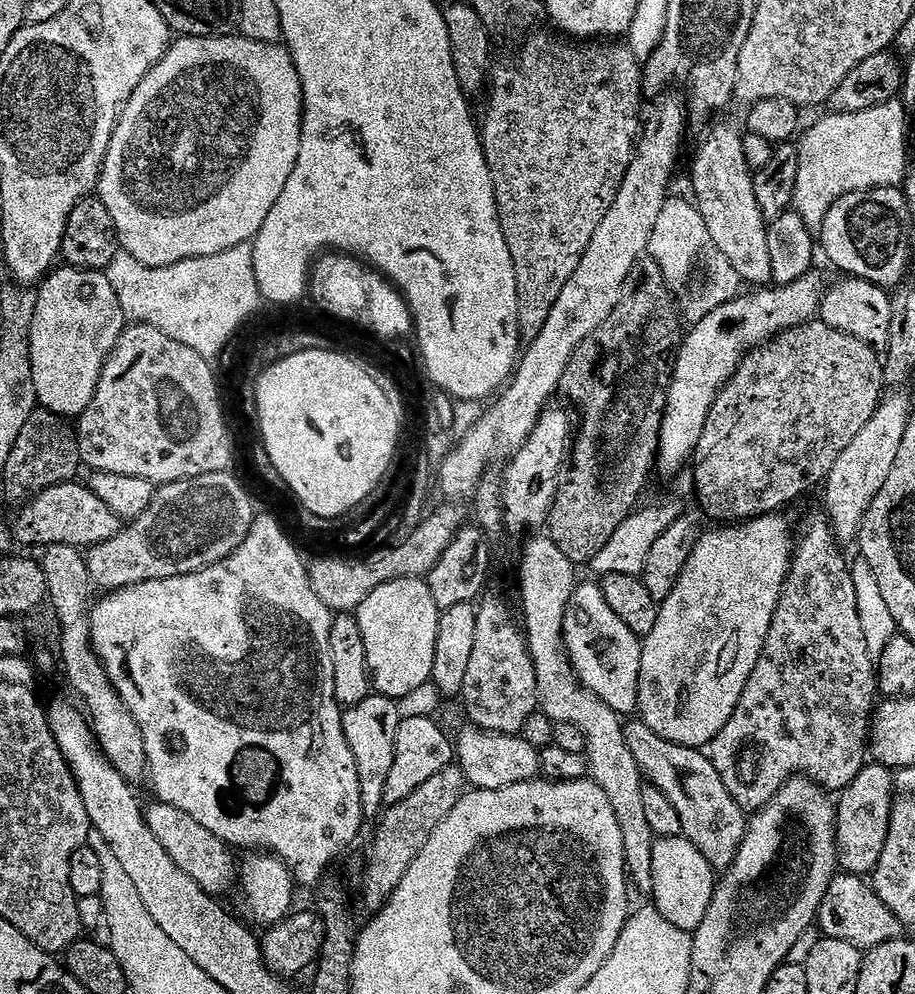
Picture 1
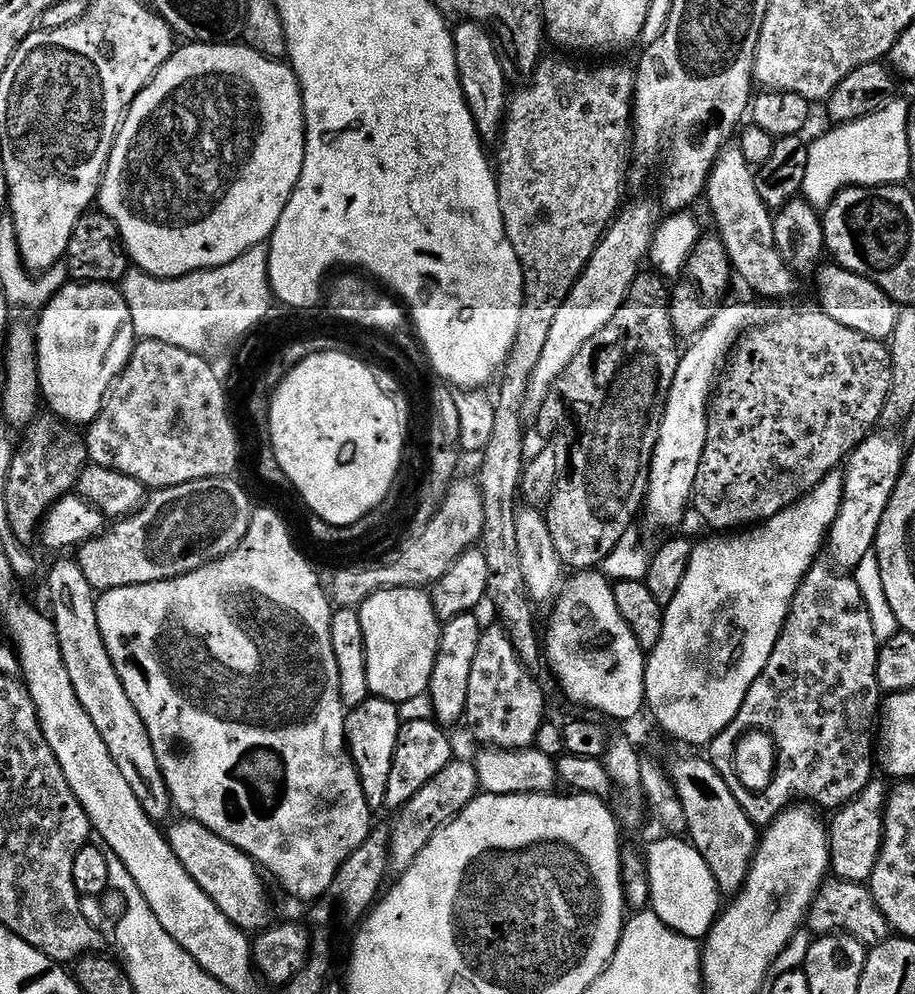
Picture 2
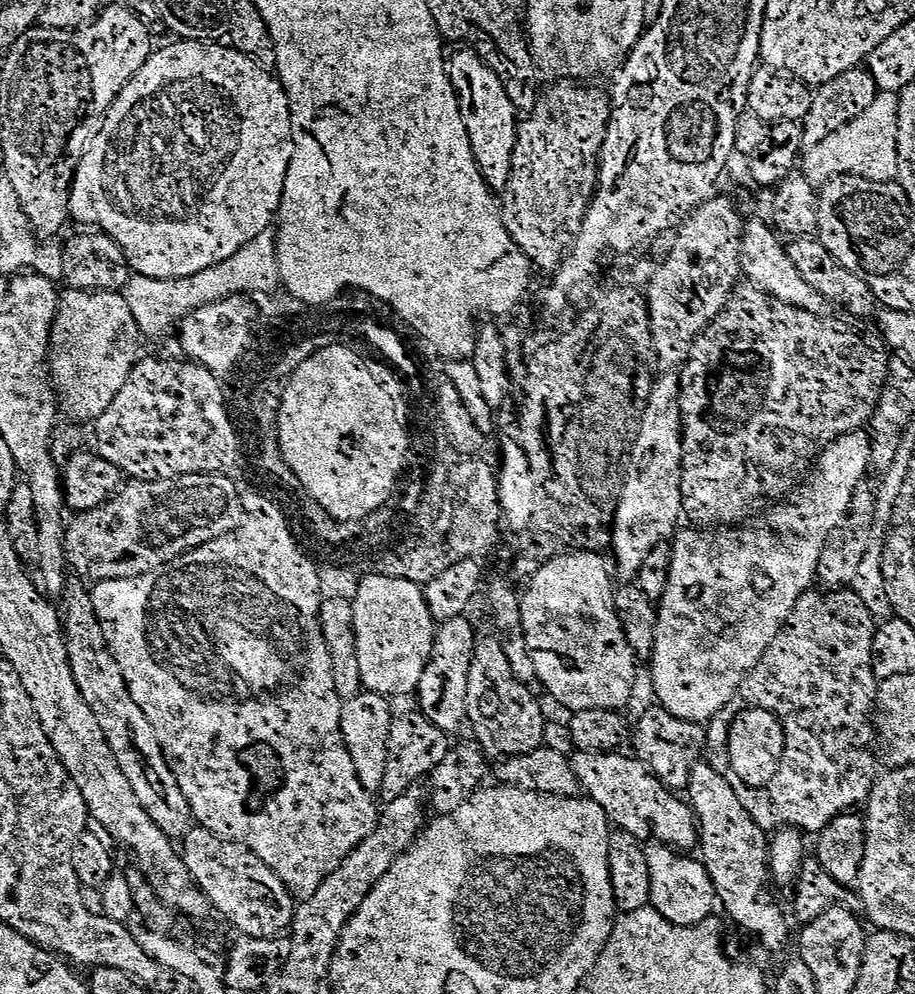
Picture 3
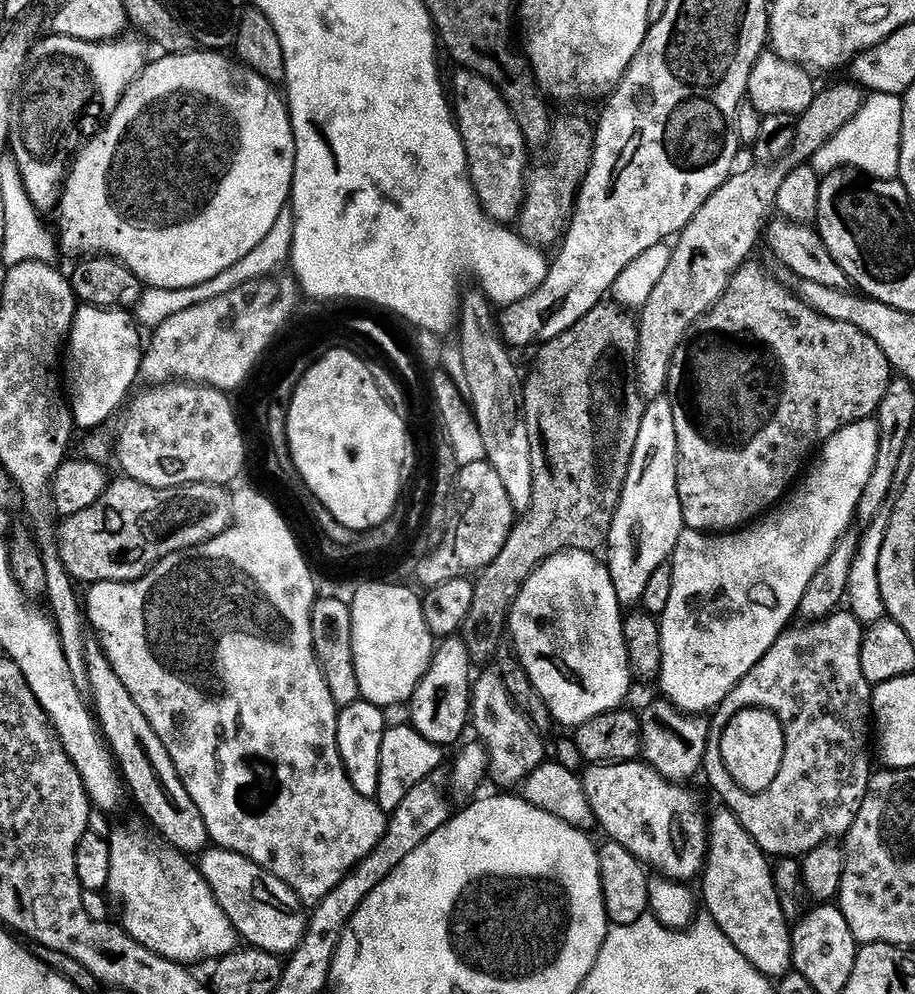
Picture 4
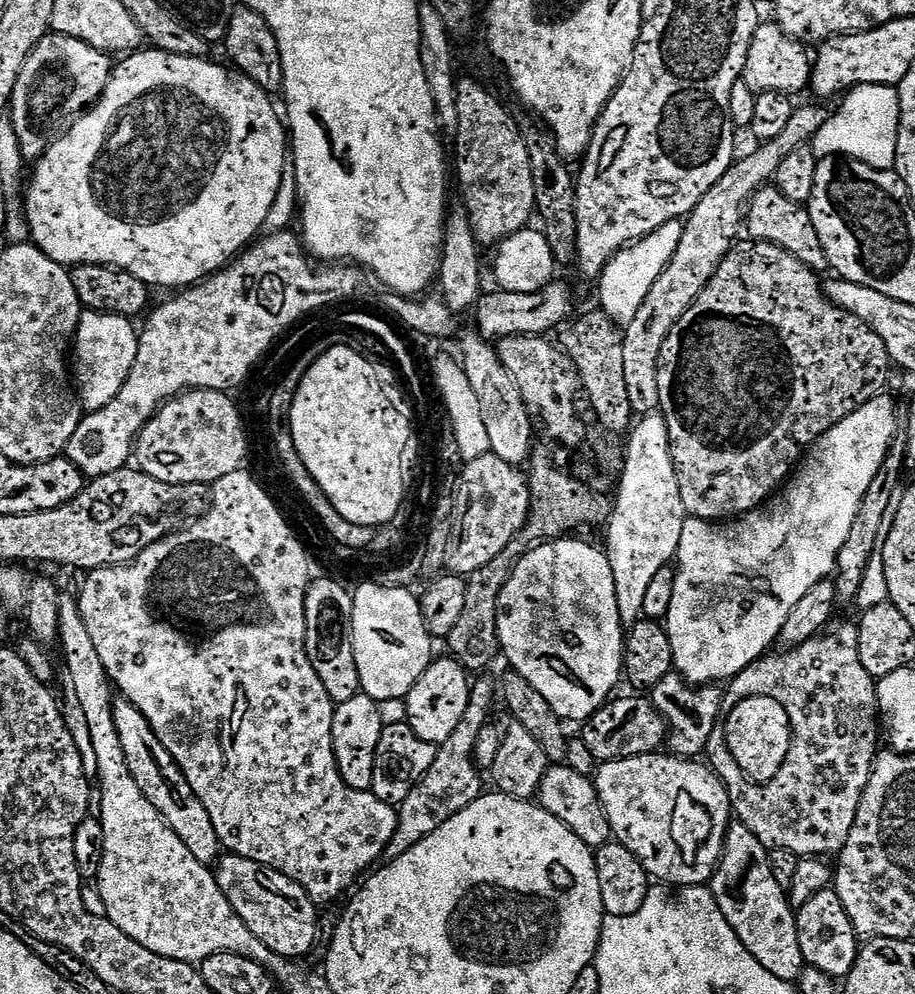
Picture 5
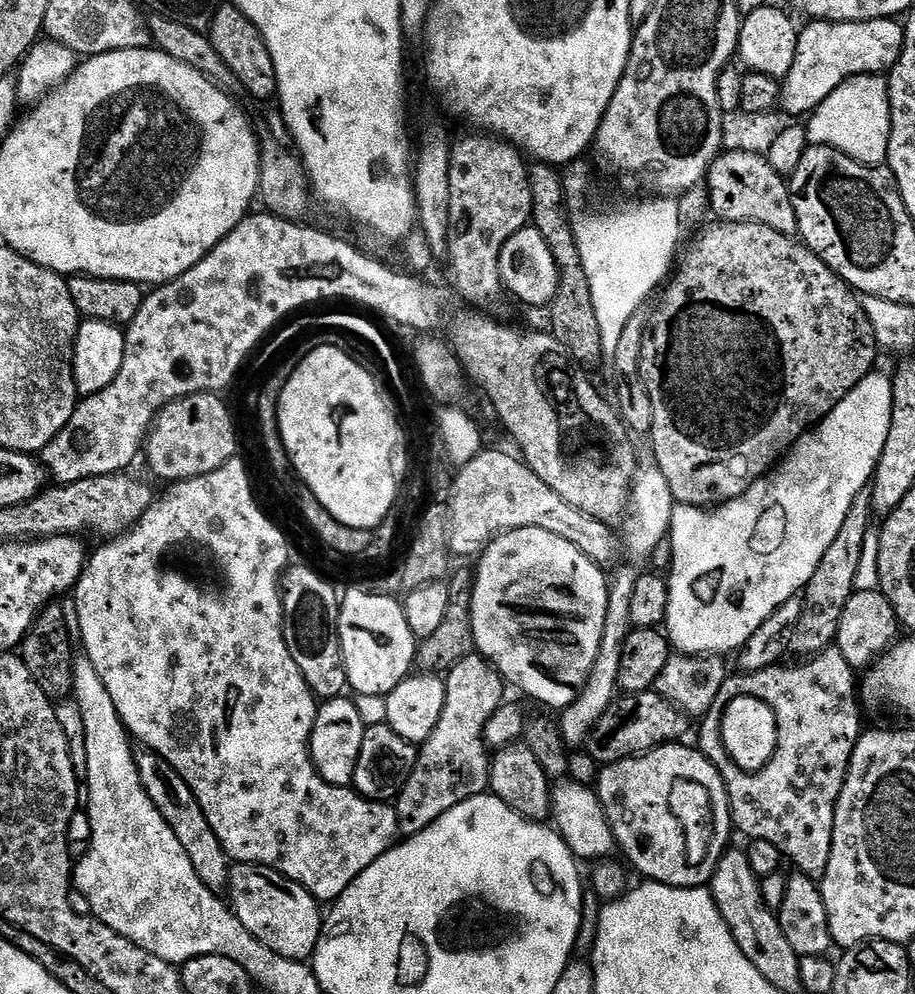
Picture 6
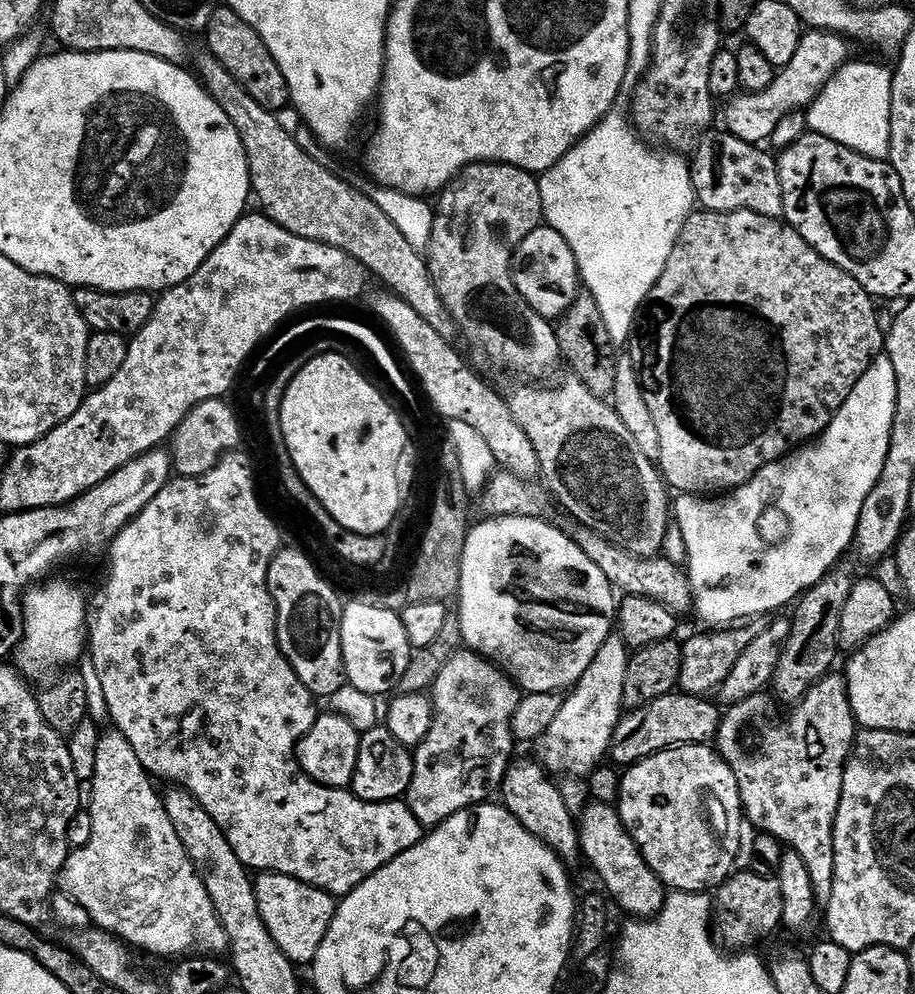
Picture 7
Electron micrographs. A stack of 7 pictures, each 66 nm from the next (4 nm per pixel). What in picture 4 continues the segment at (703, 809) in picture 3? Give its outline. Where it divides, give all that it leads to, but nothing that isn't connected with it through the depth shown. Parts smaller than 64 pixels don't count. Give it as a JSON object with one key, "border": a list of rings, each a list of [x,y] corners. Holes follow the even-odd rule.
{"border":[[[721,810],[722,812],[711,813],[710,816],[710,831],[708,833],[708,858],[702,873],[702,881],[704,880],[704,896],[702,892],[702,904],[708,907],[707,915],[713,920],[717,926],[726,934],[726,938],[730,938],[730,942],[734,942],[734,946],[738,946],[738,950],[746,957],[749,962],[756,967],[762,975],[769,978],[779,978],[788,975],[793,971],[792,966],[792,928],[790,921],[784,917],[784,911],[780,905],[778,898],[778,890],[776,889],[776,877],[774,875],[773,865],[768,865],[769,857],[766,855],[764,849],[758,847],[754,838],[742,826],[742,822],[735,816],[732,811]]]}

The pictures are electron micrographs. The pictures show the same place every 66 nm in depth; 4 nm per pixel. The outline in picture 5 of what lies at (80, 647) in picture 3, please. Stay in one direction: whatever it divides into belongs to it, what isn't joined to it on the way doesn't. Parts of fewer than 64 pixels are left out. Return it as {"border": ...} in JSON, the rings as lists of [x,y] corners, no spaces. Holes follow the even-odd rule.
{"border":[[[123,698],[113,703],[112,710],[120,745],[138,790],[148,799],[150,806],[158,810],[166,826],[178,836],[186,846],[186,850],[194,854],[194,858],[205,862],[215,861],[221,855],[222,845],[220,839],[216,837],[214,824],[210,822],[210,814],[206,814],[206,806],[202,806],[202,802],[186,782],[178,765],[170,758],[162,742],[158,742],[144,715],[133,707],[129,700]]]}

